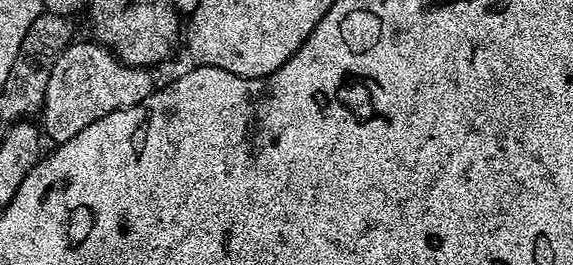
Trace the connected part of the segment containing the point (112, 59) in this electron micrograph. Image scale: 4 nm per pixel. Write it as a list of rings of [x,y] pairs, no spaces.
[[[93,39],[75,40],[56,59],[52,75],[48,75],[48,91],[40,114],[45,136],[61,143],[80,135],[88,123],[96,123],[96,119],[104,119],[112,111],[136,107],[156,88],[150,73],[153,72],[149,68],[124,64],[115,53]]]

